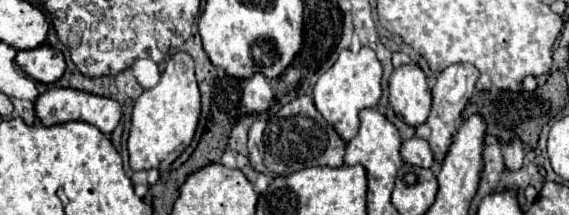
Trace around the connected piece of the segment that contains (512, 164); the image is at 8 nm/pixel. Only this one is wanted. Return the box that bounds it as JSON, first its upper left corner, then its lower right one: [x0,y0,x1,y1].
[503,138,525,170]

